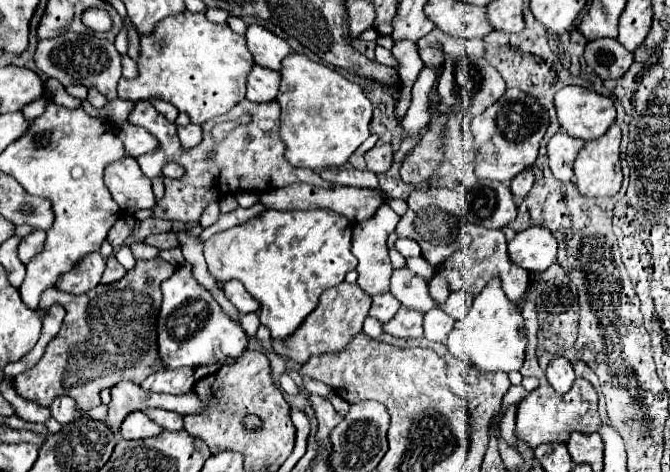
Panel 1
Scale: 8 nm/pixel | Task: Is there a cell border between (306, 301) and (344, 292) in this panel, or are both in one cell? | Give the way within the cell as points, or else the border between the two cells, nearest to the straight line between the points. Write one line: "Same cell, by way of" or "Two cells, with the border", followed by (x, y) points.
Two cells, with the border (272, 340), (287, 341), (306, 320), (306, 317), (318, 306), (322, 293), (330, 289), (330, 287), (345, 281)

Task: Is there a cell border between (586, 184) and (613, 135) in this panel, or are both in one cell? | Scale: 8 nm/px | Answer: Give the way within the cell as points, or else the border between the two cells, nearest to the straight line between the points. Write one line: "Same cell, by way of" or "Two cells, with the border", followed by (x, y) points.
Same cell, by way of (602, 163)

